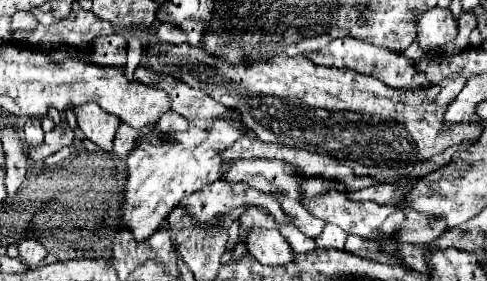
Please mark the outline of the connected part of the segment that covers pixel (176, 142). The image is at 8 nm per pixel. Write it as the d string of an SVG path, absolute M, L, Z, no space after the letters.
M219 120L211 130L189 126L189 130L185 132L171 134L171 140L161 146L137 140L137 146L127 156L127 184L123 190L119 228L133 232L137 242L143 242L151 234L155 234L173 206L177 206L189 194L221 178L221 158L217 152L229 148L241 136L243 128L239 124L227 124Z

